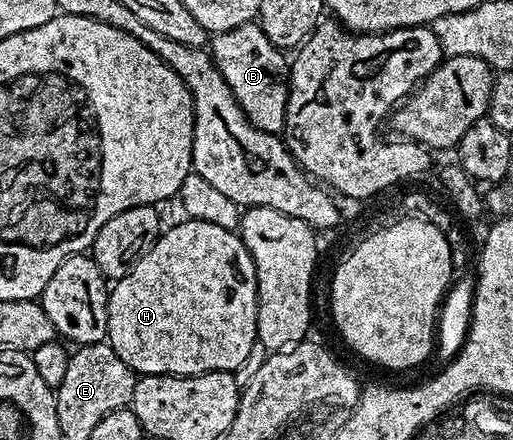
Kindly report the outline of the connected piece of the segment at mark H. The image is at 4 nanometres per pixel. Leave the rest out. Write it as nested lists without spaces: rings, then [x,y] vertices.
[[[184,220],[178,226],[164,231],[161,237],[153,243],[143,257],[134,264],[127,276],[116,279],[109,296],[109,345],[115,348],[119,360],[127,364],[138,375],[143,374],[206,374],[212,370],[237,370],[243,360],[247,360],[247,352],[251,352],[257,345],[257,269],[241,243],[240,233],[219,227],[217,224],[202,221]]]

